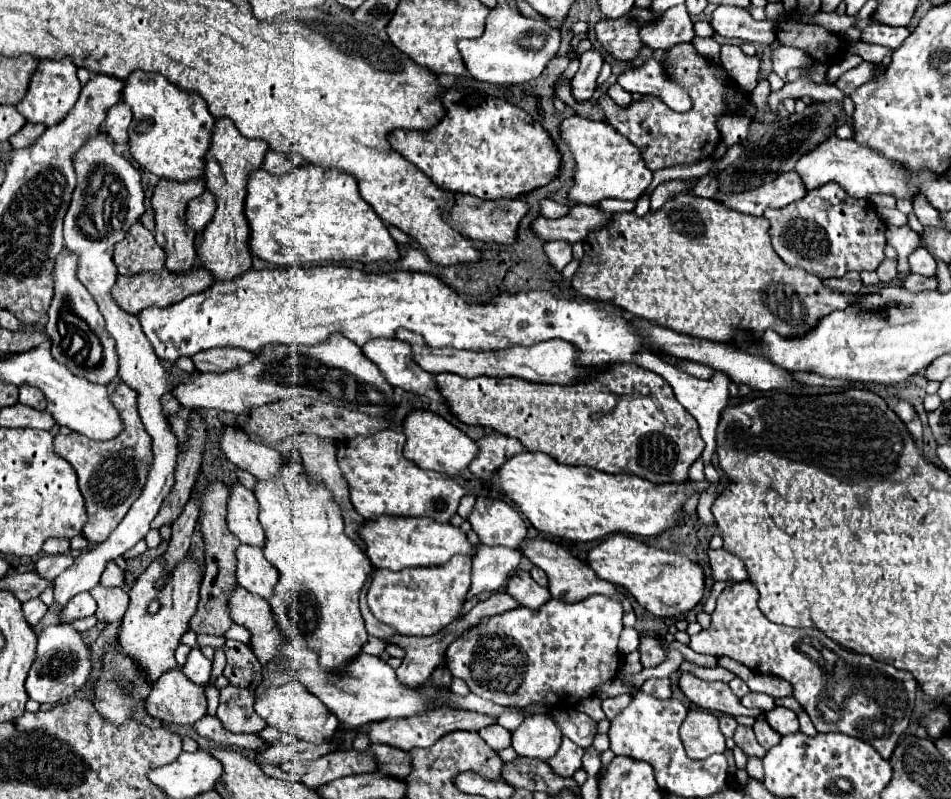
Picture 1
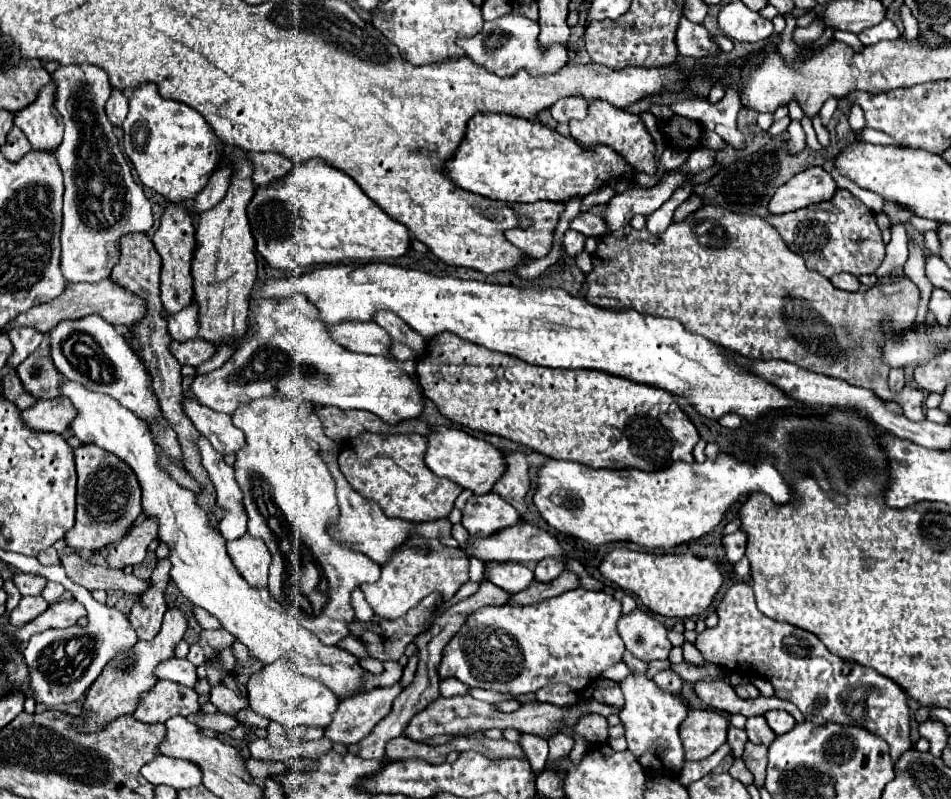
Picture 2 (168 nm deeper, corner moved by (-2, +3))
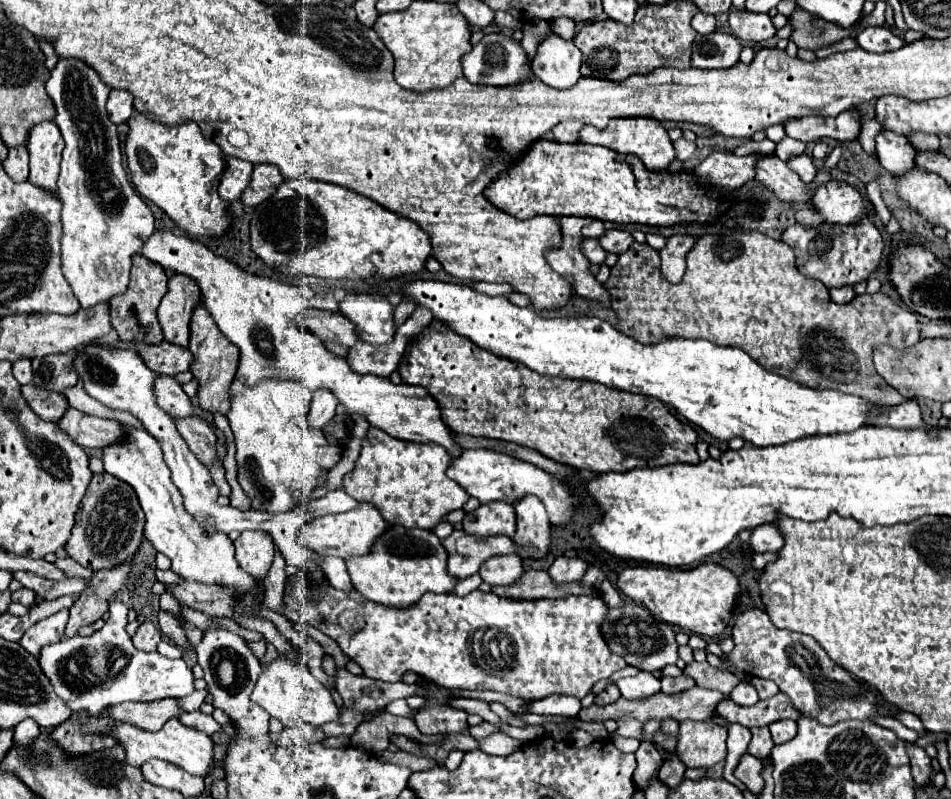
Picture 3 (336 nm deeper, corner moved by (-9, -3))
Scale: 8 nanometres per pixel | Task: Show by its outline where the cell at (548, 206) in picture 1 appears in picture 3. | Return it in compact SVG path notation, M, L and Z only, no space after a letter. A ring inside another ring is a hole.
M609 229L609 231L605 231L605 235L599 239L599 243L601 243L601 247L607 251L607 253L623 253L623 251L627 251L629 247L631 247L631 243L633 243L633 237L631 237L631 233L627 233L627 231L619 231L619 229Z

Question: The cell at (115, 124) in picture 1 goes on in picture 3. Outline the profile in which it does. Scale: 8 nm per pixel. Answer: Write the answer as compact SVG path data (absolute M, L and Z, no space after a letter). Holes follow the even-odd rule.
M111 89L105 109L109 113L109 119L115 125L125 123L131 117L131 113L133 113L133 97L131 97L131 93L121 91L121 89Z

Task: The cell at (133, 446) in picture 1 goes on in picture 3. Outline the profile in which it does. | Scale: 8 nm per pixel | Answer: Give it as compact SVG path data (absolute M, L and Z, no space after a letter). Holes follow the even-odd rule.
M109 473L93 475L91 485L83 497L83 509L79 505L65 551L79 565L93 571L113 569L129 561L137 553L143 539L143 525L145 515L135 497L135 491L129 485L123 485L123 481L119 481L117 477L111 477Z

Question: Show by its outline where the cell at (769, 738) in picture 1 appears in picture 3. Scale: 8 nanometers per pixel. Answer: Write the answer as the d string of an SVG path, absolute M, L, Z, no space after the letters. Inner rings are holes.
M759 727L759 729L751 729L751 743L749 743L749 749L747 753L757 757L757 759L767 759L771 749L773 749L773 741L771 741L771 735L769 735L769 729L767 727Z

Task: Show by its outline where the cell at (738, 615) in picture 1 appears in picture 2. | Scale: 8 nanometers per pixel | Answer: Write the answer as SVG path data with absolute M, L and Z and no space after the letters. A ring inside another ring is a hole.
M740 581L740 583L732 585L726 591L724 599L720 601L716 613L720 617L718 625L698 633L698 639L696 639L696 647L700 649L700 653L702 653L702 657L706 661L722 665L728 671L752 671L752 673L764 675L774 685L776 697L792 701L802 711L806 721L810 721L810 723L816 723L816 725L840 723L840 725L864 727L866 731L882 737L888 743L890 757L894 761L904 751L908 751L912 747L912 743L910 743L908 693L898 683L894 683L892 679L880 675L872 667L864 667L864 665L860 665L856 661L846 661L846 659L842 659L838 655L832 655L826 649L826 645L814 633L766 617L762 611L758 611L756 603L754 603L754 591L752 591L750 583Z

